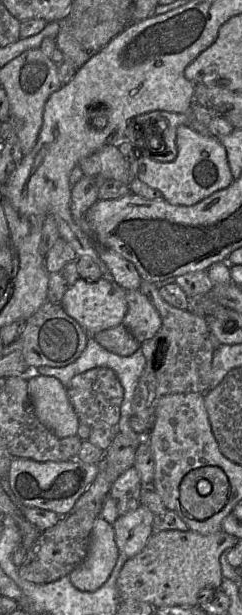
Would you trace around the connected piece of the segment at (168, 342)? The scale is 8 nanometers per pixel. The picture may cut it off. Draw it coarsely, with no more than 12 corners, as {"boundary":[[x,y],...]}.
{"boundary":[[140,291],[160,314],[140,344],[132,413],[152,429],[169,394],[203,393],[217,344],[206,318]]}

